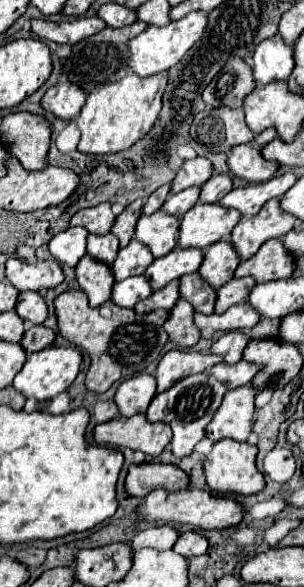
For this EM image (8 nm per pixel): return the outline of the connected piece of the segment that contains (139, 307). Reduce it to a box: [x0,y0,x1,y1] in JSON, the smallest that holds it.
[136,279,180,313]

